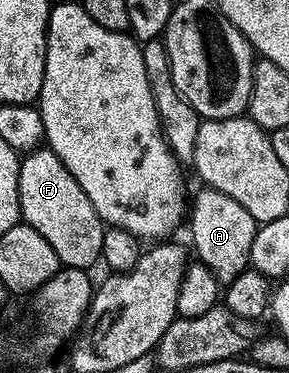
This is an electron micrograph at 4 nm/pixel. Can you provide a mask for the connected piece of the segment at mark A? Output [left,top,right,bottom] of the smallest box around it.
[190,187,258,285]

